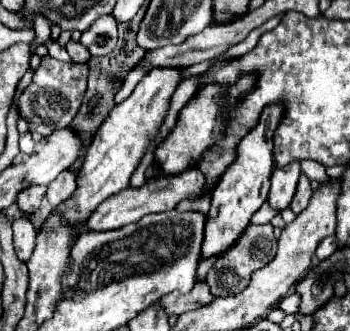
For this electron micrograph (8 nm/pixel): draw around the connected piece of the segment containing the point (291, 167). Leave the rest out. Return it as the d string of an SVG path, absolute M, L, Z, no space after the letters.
M290 162L282 168L274 168L268 202L276 210L284 210L292 202L292 196L298 184L298 176L300 176L300 162Z

